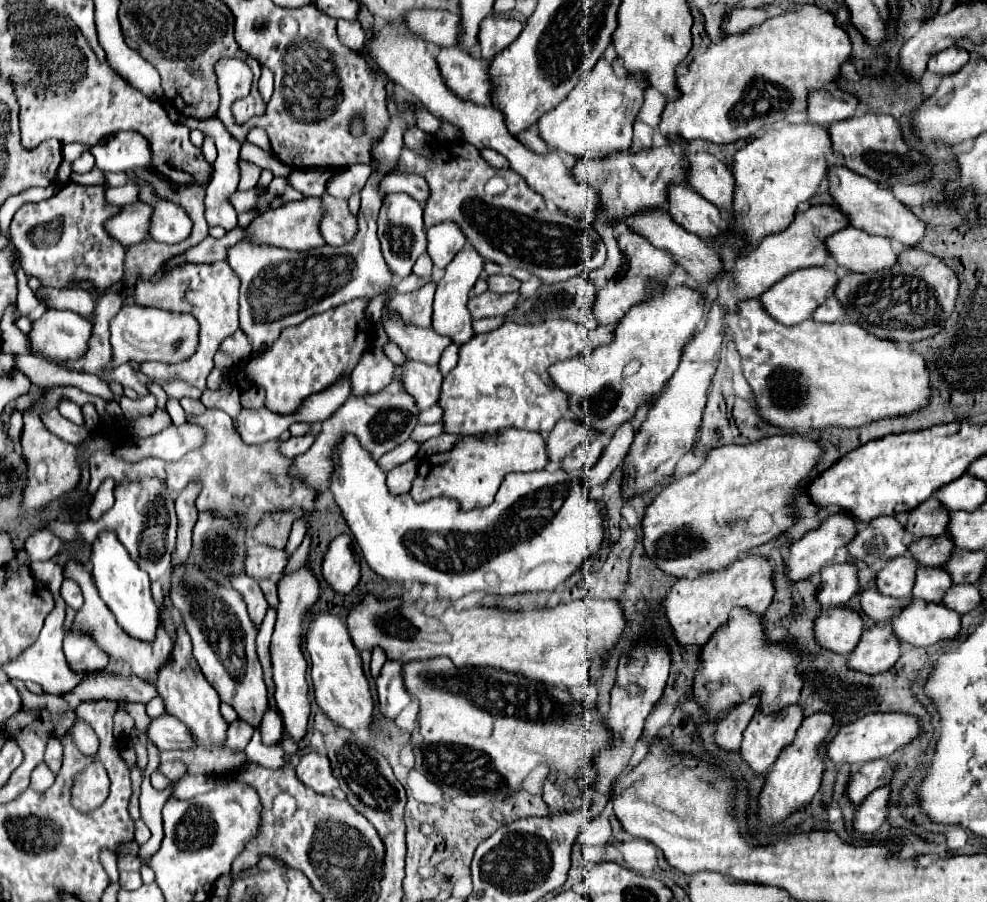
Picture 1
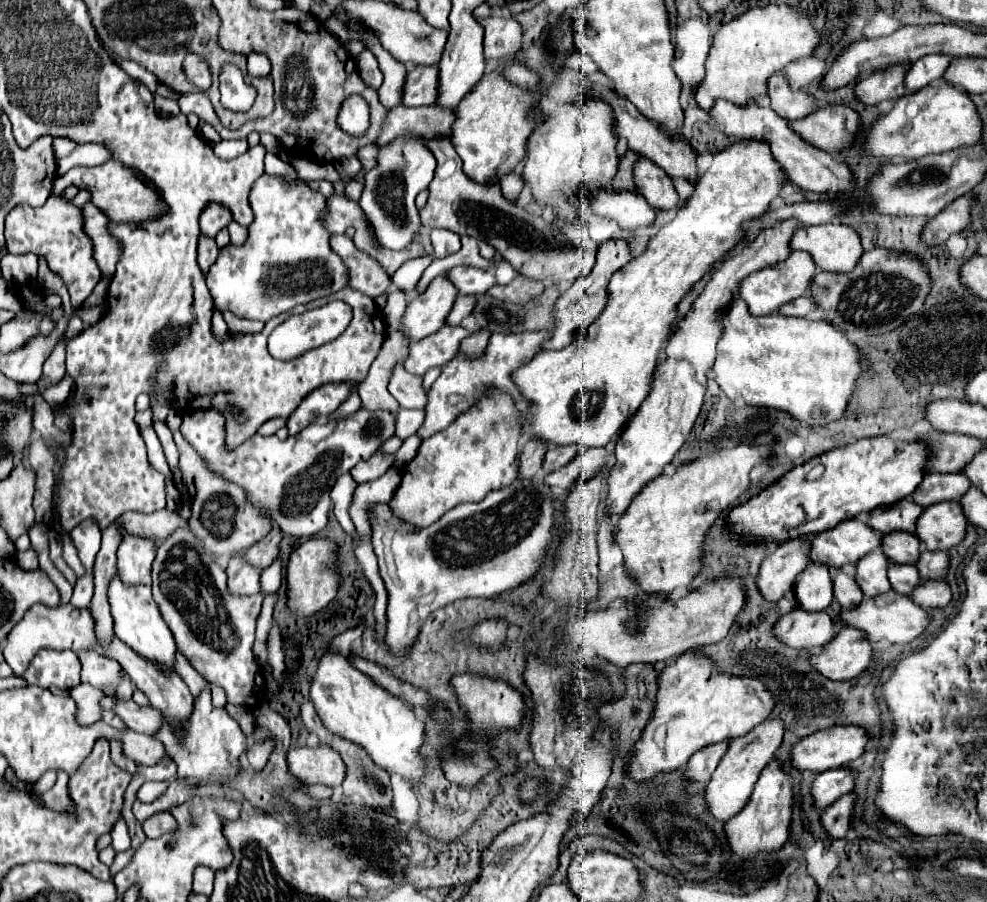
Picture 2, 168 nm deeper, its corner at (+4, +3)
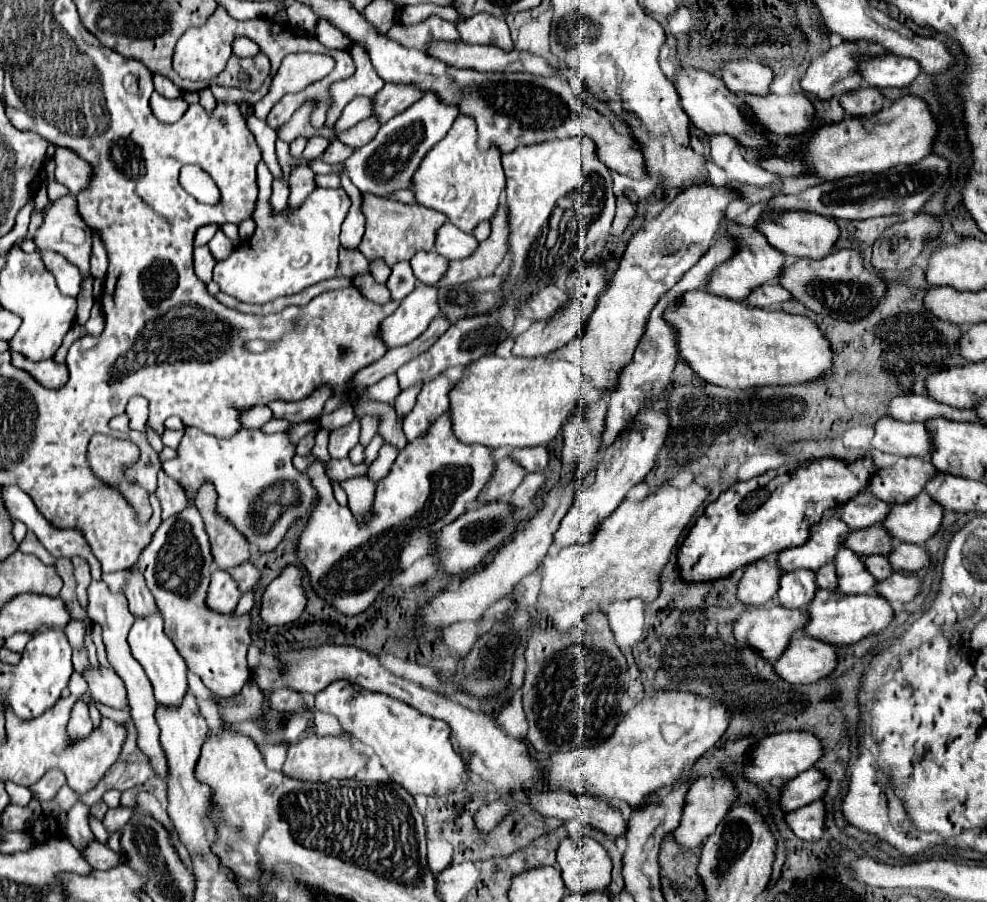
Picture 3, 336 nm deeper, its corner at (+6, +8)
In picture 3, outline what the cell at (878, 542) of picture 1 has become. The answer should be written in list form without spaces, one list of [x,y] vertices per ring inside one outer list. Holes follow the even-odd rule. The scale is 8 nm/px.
[[[827,515],[819,529],[811,535],[811,541],[799,547],[791,547],[779,553],[777,561],[783,571],[795,569],[813,569],[817,571],[825,563],[833,561],[837,551],[843,547],[845,537],[851,533],[849,525],[839,515]]]

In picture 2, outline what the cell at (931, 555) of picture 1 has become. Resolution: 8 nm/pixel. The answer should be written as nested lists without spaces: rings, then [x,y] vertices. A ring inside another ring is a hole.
[[[893,532],[887,534],[881,540],[883,554],[895,564],[915,564],[919,558],[919,548],[921,542],[915,538],[915,534],[909,532]]]

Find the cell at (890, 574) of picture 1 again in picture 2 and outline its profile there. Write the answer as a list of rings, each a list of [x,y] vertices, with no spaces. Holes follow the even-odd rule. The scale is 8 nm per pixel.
[[[873,550],[873,554],[867,554],[857,562],[857,574],[855,580],[865,596],[879,596],[891,590],[891,584],[887,580],[887,556],[881,550]]]

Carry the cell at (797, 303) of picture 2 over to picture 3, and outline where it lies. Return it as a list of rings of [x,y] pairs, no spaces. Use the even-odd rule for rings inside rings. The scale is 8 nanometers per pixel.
[[[761,285],[759,289],[755,289],[751,299],[747,299],[747,303],[761,307],[761,309],[767,309],[767,307],[777,309],[785,301],[791,301],[791,299],[793,299],[793,295],[787,293],[787,289],[783,289],[781,285]]]

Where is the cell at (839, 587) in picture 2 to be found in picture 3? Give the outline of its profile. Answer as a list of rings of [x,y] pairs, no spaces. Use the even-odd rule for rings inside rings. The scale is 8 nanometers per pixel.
[[[823,565],[823,569],[817,569],[817,585],[821,589],[829,589],[829,591],[837,591],[837,573],[835,573],[835,565]]]

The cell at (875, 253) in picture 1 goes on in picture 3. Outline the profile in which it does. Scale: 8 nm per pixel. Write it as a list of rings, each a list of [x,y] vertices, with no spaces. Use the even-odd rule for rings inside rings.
[[[791,211],[783,213],[779,217],[767,217],[757,225],[757,229],[767,237],[767,241],[775,247],[781,249],[785,255],[793,257],[807,257],[807,259],[821,259],[827,257],[835,251],[835,243],[839,241],[839,227],[833,219],[827,219],[823,215],[807,213],[807,211]]]

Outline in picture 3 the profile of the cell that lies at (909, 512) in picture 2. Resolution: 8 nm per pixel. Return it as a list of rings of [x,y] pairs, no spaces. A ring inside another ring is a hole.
[[[861,493],[855,497],[855,501],[849,501],[847,505],[841,507],[841,517],[851,525],[853,531],[857,529],[867,529],[871,525],[883,525],[883,521],[889,517],[891,505],[883,503],[877,499],[873,493]]]

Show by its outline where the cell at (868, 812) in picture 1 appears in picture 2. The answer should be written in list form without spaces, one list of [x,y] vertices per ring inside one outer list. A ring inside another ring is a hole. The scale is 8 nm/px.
[[[845,794],[821,812],[819,820],[821,820],[825,832],[829,834],[829,838],[845,838],[845,832],[851,828],[849,818],[853,812],[853,802],[855,802],[855,796]]]

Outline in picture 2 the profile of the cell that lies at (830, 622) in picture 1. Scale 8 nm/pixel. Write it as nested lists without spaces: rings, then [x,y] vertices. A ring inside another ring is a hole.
[[[799,608],[779,618],[773,630],[779,642],[795,650],[821,648],[835,636],[833,620],[827,612],[803,612]]]

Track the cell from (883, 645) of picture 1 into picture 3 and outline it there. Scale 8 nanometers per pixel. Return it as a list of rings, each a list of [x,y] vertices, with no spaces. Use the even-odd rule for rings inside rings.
[[[795,633],[783,657],[773,663],[773,669],[787,683],[805,685],[831,675],[837,663],[837,645],[809,637],[805,633]]]

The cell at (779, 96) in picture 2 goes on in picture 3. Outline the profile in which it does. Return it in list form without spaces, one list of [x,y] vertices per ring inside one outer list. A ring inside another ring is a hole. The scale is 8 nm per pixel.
[[[727,61],[723,73],[725,85],[737,93],[751,93],[765,97],[771,93],[771,81],[773,81],[773,69],[761,63],[751,63],[751,61]]]

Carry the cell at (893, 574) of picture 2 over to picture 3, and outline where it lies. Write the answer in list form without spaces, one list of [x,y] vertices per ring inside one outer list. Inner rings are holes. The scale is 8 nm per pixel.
[[[871,555],[867,557],[867,571],[871,571],[877,579],[887,579],[893,575],[893,569],[889,565],[889,559],[883,555]]]

